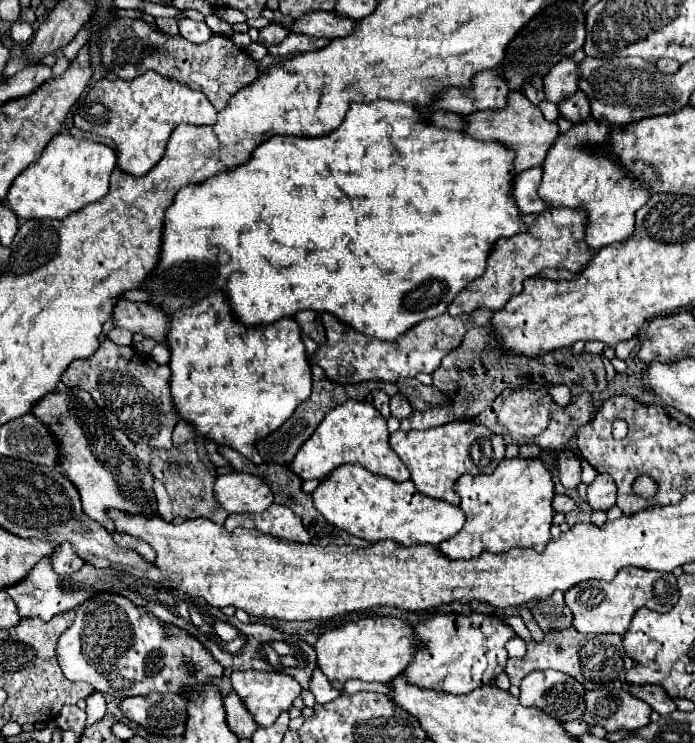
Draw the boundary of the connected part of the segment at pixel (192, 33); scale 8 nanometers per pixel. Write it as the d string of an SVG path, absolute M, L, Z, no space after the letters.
M183 19L183 21L179 21L179 35L183 39L199 45L199 43L205 43L213 35L213 31L205 23L199 23L193 19Z

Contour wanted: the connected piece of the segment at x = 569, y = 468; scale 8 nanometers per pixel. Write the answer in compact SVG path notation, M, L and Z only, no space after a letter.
M563 449L559 453L559 477L567 489L573 489L581 483L581 461L571 449Z

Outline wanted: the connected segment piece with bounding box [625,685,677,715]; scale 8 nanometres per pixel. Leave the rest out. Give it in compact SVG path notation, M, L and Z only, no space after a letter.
M627 685L625 689L631 695L635 695L637 699L651 705L651 709L657 711L659 715L669 715L669 713L673 713L677 709L673 699L669 699L667 693L663 691L663 687L631 687L631 685Z

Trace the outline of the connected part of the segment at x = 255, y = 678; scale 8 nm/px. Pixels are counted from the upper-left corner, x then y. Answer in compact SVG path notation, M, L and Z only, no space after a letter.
M255 669L233 671L231 685L237 691L237 695L243 699L247 709L251 711L251 715L259 727L273 725L283 711L289 711L295 697L301 693L301 685L291 675L277 673L277 671L255 671Z

